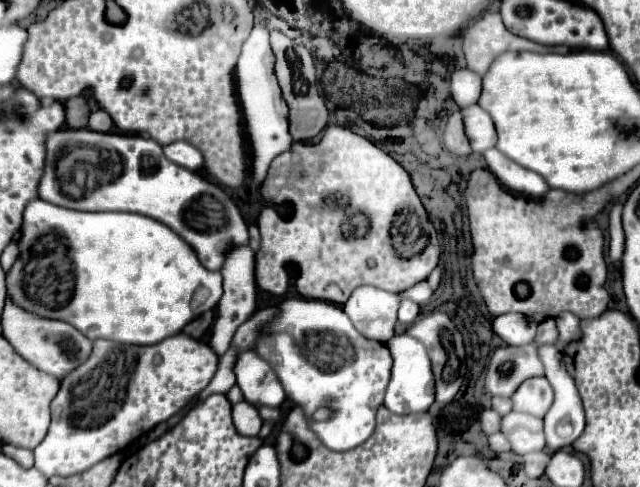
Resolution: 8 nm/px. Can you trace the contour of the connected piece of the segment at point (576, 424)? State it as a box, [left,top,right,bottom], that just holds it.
[537,344,585,450]

